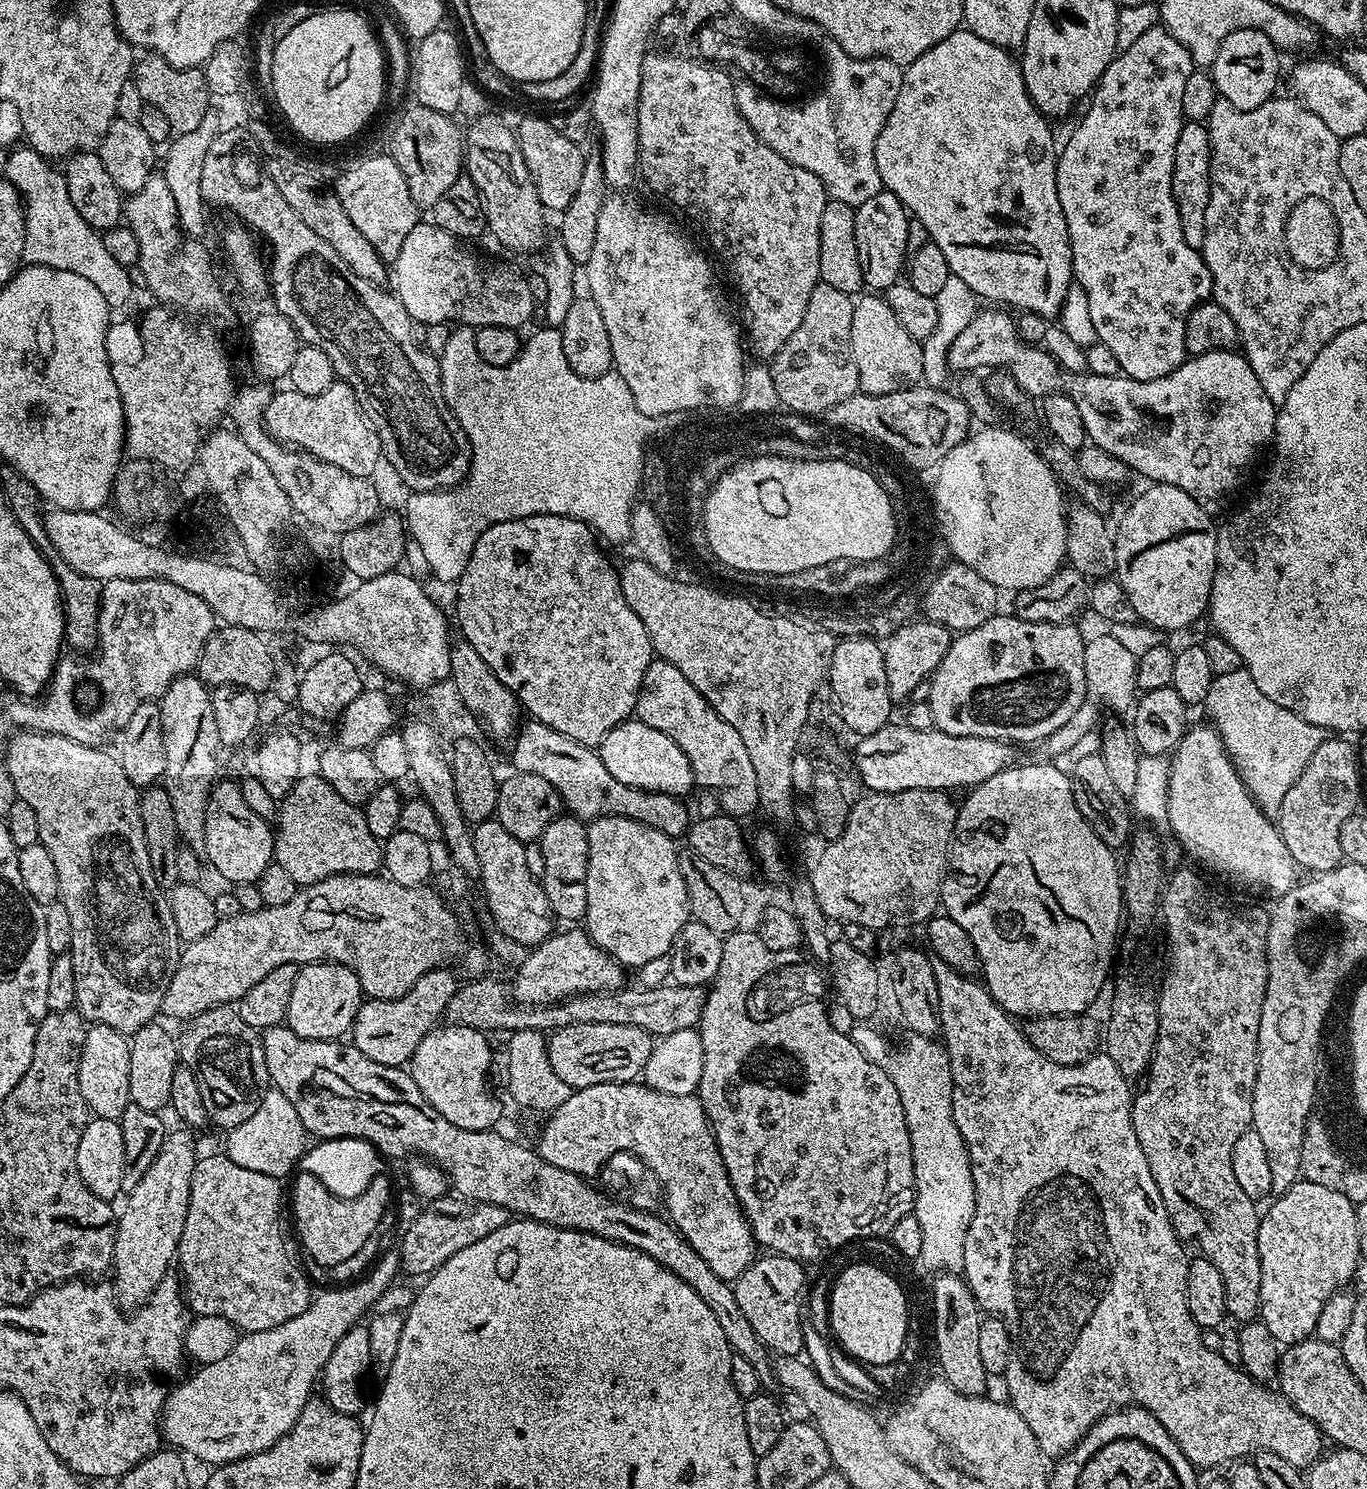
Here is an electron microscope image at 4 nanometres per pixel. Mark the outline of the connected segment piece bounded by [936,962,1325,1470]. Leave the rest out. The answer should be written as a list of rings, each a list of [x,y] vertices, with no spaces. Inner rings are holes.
[[[940,962],[936,964],[936,981],[942,1016],[946,1021],[942,1028],[942,1043],[948,1051],[952,1075],[952,1117],[968,1151],[976,1195],[974,1218],[964,1243],[962,1275],[981,1309],[1003,1320],[1010,1330],[1012,1357],[1002,1377],[1003,1383],[1008,1383],[1007,1399],[1012,1408],[1022,1414],[1026,1426],[1030,1426],[1030,1434],[1038,1438],[1038,1446],[1044,1451],[1045,1457],[1059,1458],[1071,1452],[1072,1447],[1088,1433],[1088,1429],[1093,1428],[1117,1406],[1135,1406],[1145,1408],[1154,1414],[1154,1418],[1158,1418],[1158,1422],[1162,1422],[1170,1438],[1178,1442],[1182,1454],[1186,1454],[1188,1461],[1197,1469],[1216,1468],[1227,1460],[1239,1461],[1247,1457],[1244,1456],[1247,1452],[1273,1452],[1278,1454],[1278,1458],[1286,1458],[1290,1466],[1301,1470],[1310,1469],[1325,1451],[1320,1429],[1314,1422],[1310,1422],[1310,1418],[1306,1418],[1306,1414],[1298,1414],[1296,1407],[1279,1391],[1272,1389],[1271,1392],[1267,1383],[1249,1376],[1243,1367],[1226,1362],[1219,1351],[1207,1349],[1202,1342],[1202,1329],[1196,1325],[1194,1318],[1190,1318],[1190,1306],[1186,1306],[1186,1274],[1190,1256],[1184,1253],[1180,1245],[1183,1244],[1181,1237],[1177,1236],[1166,1214],[1158,1182],[1154,1182],[1154,1174],[1150,1174],[1150,1166],[1146,1162],[1146,1154],[1142,1154],[1138,1134],[1134,1134],[1134,1092],[1128,1089],[1129,1077],[1124,1076],[1118,1066],[1114,1066],[1107,1054],[1097,1054],[1080,1064],[1050,1062],[1050,1058],[1042,1056],[1038,1050],[1034,1050],[1034,1046],[1030,1046],[1021,1025],[997,1006],[979,979],[964,976],[950,965]]]

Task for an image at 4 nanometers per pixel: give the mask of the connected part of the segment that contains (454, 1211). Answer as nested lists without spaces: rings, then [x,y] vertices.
[[[445,1194],[437,1200],[425,1203],[424,1209],[412,1220],[412,1225],[404,1232],[400,1240],[398,1264],[412,1276],[427,1277],[443,1266],[458,1250],[466,1250],[466,1246],[474,1246],[474,1242],[482,1242],[486,1234],[494,1234],[502,1226],[506,1226],[510,1214],[502,1206],[494,1206],[494,1202],[478,1202],[468,1200],[465,1196]]]

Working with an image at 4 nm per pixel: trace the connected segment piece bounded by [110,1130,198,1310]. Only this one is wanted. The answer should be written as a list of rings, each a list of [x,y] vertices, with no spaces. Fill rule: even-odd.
[[[169,1131],[146,1174],[123,1197],[124,1209],[119,1209],[116,1221],[116,1237],[112,1247],[110,1276],[116,1279],[114,1295],[124,1310],[132,1310],[145,1303],[152,1291],[169,1275],[174,1264],[176,1247],[180,1244],[182,1226],[186,1220],[190,1178],[198,1159],[193,1133]]]

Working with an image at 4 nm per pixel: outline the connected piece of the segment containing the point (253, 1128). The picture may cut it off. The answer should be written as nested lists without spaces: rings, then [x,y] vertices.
[[[269,1087],[258,1102],[258,1110],[246,1118],[236,1128],[227,1133],[228,1148],[226,1154],[238,1166],[246,1166],[246,1170],[258,1170],[258,1174],[284,1178],[288,1171],[301,1163],[306,1151],[306,1133],[302,1126],[302,1118],[294,1111],[294,1105],[279,1090]]]

